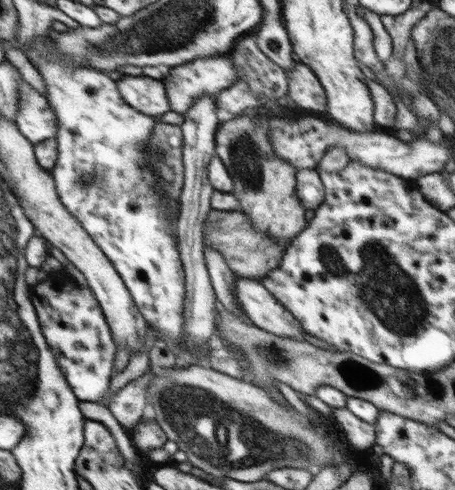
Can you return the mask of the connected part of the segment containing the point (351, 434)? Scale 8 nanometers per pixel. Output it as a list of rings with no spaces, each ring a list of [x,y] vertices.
[[[346,407],[333,408],[333,416],[356,451],[367,450],[376,443],[375,426],[360,420],[351,410]]]

